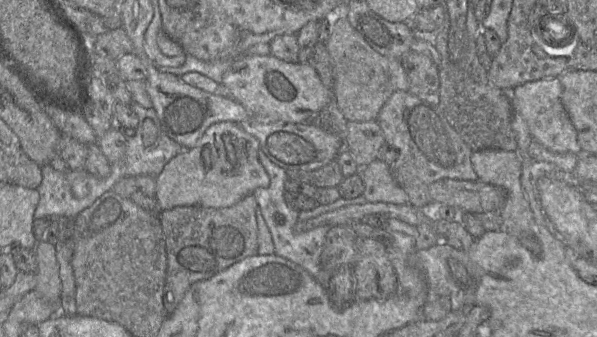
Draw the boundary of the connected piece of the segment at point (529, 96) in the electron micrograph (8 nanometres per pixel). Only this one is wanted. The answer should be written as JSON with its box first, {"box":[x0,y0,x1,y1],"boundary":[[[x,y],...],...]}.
{"box":[508,78,581,153],"boundary":[[[559,78],[527,82],[515,87],[508,94],[513,110],[522,116],[535,141],[552,152],[581,153],[576,129],[562,104],[562,86]]]}

